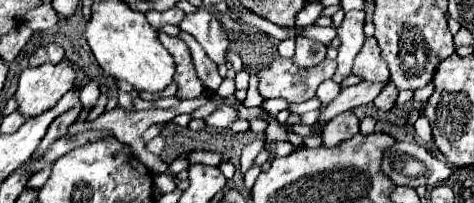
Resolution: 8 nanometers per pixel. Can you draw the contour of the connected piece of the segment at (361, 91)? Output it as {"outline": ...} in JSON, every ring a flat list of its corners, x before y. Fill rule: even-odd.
{"outline":[[363,81,363,83,353,85,353,87,343,87,341,93,327,107,323,107,321,121,329,121,329,119,337,117,339,113,345,113,345,111,351,111,355,107,373,103,375,97,381,93,381,89,385,85,387,85,387,81,385,83,369,83,369,81]]}

